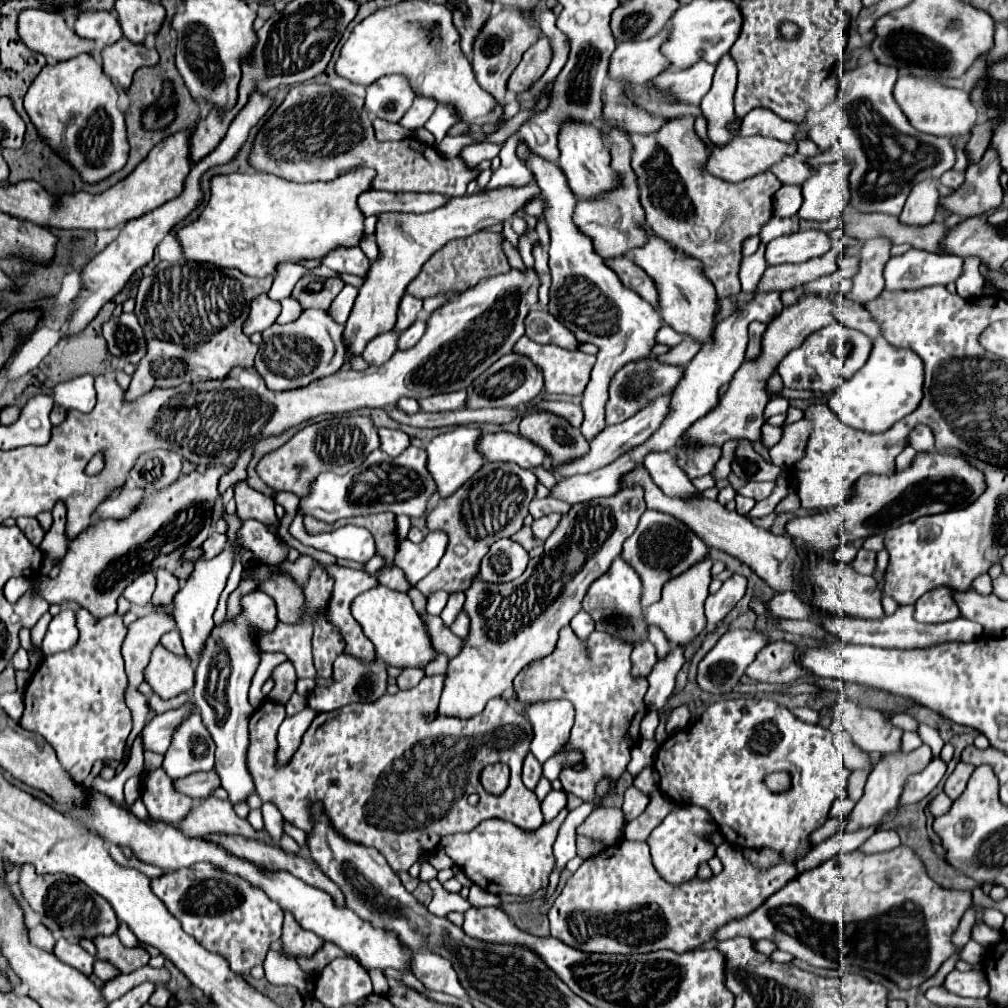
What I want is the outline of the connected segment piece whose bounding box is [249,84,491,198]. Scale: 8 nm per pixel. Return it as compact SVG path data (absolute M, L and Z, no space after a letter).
M319 84L291 88L283 104L257 134L249 160L259 172L271 172L293 182L335 180L349 170L367 166L377 170L373 180L375 190L439 192L451 198L463 196L467 184L491 166L491 162L485 160L471 170L461 156L445 158L433 146L425 148L425 144L413 136L397 142L377 142L371 114L363 108L363 98Z

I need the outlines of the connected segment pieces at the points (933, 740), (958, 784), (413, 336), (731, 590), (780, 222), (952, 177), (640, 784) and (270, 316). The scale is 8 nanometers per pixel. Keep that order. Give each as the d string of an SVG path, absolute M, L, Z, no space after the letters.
M921 724L921 728L919 728L919 736L921 736L921 740L931 748L933 756L939 756L941 748L943 748L943 744L945 744L945 742L941 740L939 732L933 730L933 728L929 728L929 726L925 726L925 724Z
M959 762L957 768L953 770L953 774L947 778L943 792L945 792L951 800L955 800L955 798L963 792L963 788L967 786L967 780L969 780L969 776L971 776L973 770L975 770L975 768L973 768L971 764L967 764L967 762Z
M421 314L411 328L401 332L401 336L399 336L399 350L407 350L407 348L415 346L421 340L421 336L425 334L425 328L427 328L427 318L429 318L429 314Z
M733 574L727 582L723 582L719 592L709 594L709 598L705 600L707 622L719 624L733 610L733 606L743 598L745 588L747 588L747 580L739 574Z
M773 216L761 230L761 242L769 244L771 240L779 238L779 236L789 236L793 232L799 232L799 220L797 218L779 218Z
M949 170L949 172L945 172L943 176L941 176L941 184L945 184L945 186L949 186L949 188L957 188L959 184L963 184L963 172L957 172L957 170Z
M647 766L647 768L643 768L643 770L635 776L633 786L637 786L637 788L639 788L641 792L645 792L645 794L651 794L653 790L657 790L657 780L659 780L657 770L655 770L653 766Z
M267 294L257 296L257 300L253 300L253 304L251 304L249 318L243 324L243 332L247 336L251 336L255 332L267 330L277 320L279 312L281 312L281 304L279 302L271 300Z

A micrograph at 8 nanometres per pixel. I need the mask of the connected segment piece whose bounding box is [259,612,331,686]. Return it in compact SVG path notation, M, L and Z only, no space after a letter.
M305 612L305 624L301 628L289 628L289 624L279 622L277 628L271 634L259 636L259 648L261 650L277 650L283 652L295 666L299 678L311 678L315 680L317 686L325 686L331 682L329 680L317 680L313 660L311 660L311 620L309 614Z

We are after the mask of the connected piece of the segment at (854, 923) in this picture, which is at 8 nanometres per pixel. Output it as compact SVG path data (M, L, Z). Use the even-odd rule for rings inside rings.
M901 844L895 850L883 854L861 854L855 850L837 854L817 868L801 872L757 910L741 920L731 920L729 924L721 926L713 938L719 942L738 936L753 940L767 938L775 942L779 950L789 952L811 966L839 968L845 962L845 966L859 966L863 970L877 972L901 989L909 989L935 976L941 964L955 952L951 934L959 926L959 920L969 904L971 896L967 890L945 890L933 882L927 876L925 864L909 846Z

